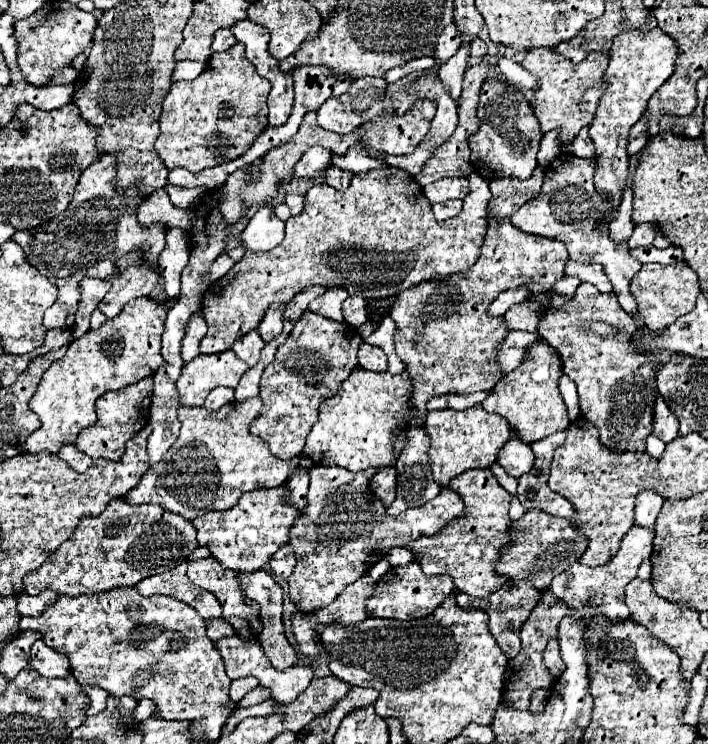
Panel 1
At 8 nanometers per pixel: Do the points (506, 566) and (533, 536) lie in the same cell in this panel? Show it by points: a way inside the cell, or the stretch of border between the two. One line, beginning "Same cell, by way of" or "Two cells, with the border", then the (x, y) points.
Same cell, by way of (526, 558)

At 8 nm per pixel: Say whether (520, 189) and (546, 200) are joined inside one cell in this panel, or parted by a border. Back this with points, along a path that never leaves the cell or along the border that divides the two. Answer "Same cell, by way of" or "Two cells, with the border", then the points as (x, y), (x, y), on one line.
Two cells, with the border (509, 220), (512, 214), (516, 213), (516, 210), (519, 210), (526, 202), (533, 200), (540, 194), (545, 180), (546, 168)

